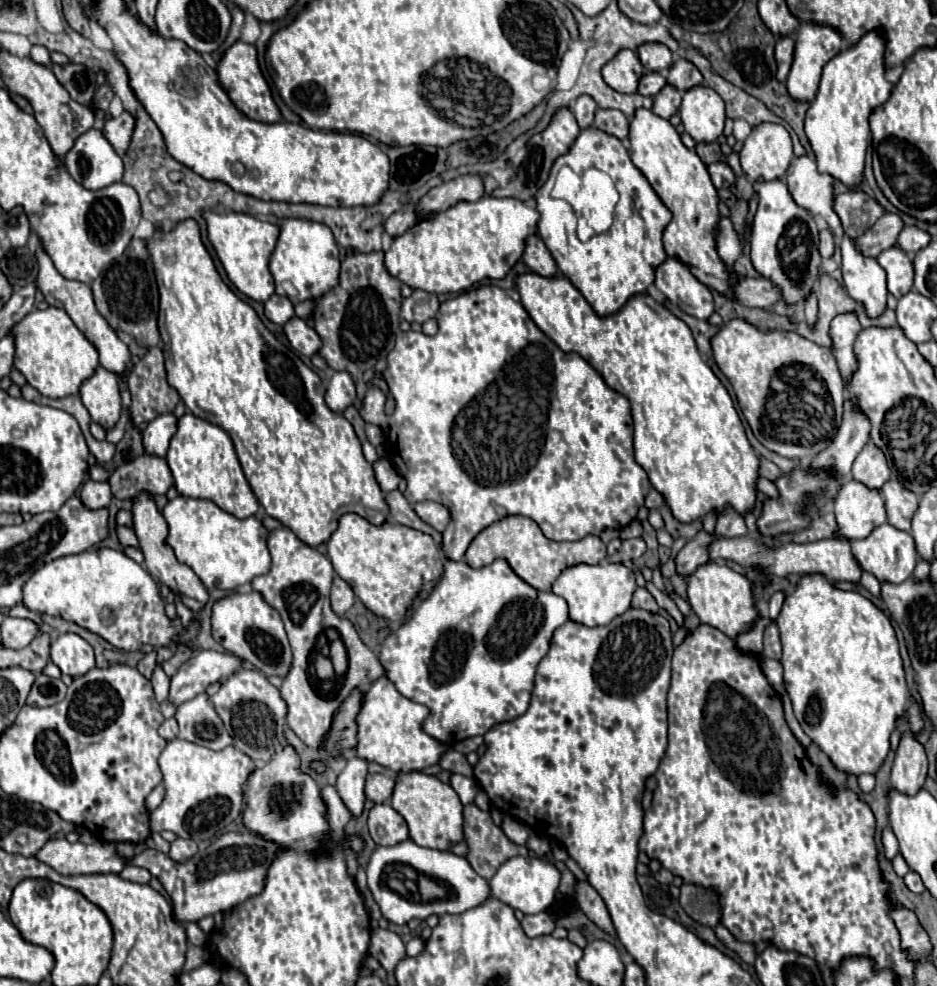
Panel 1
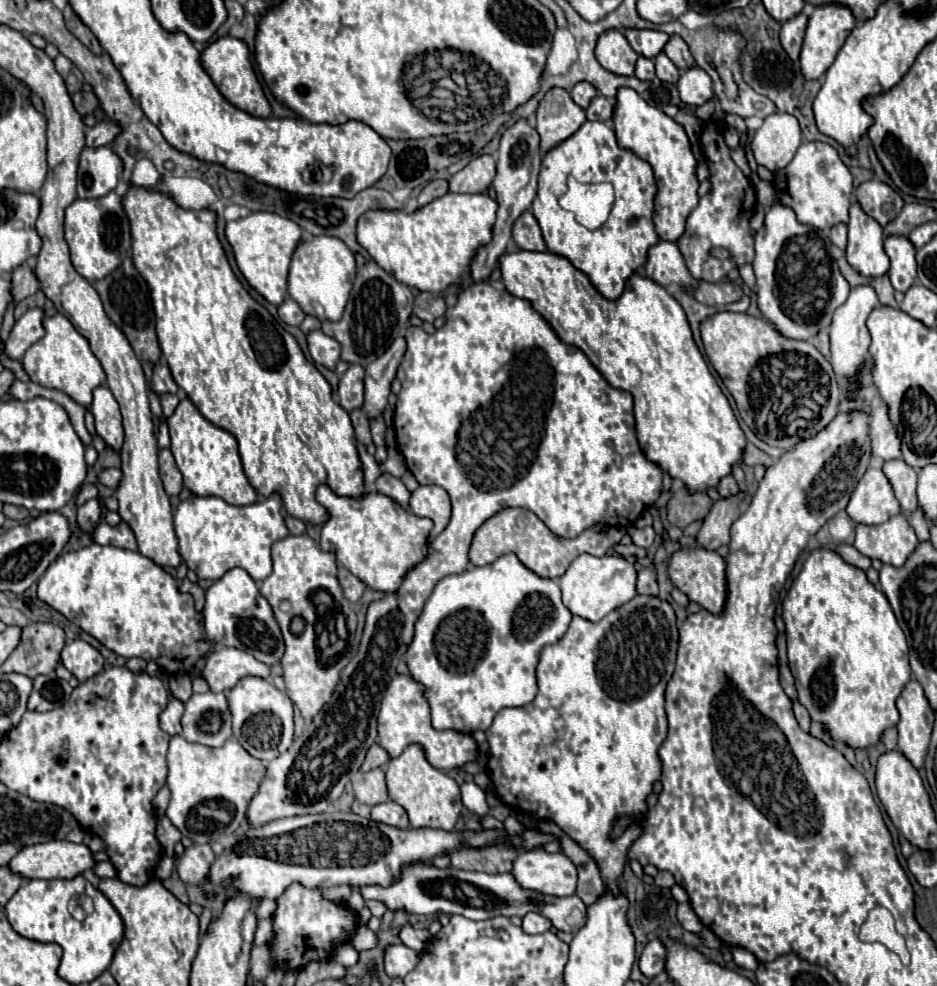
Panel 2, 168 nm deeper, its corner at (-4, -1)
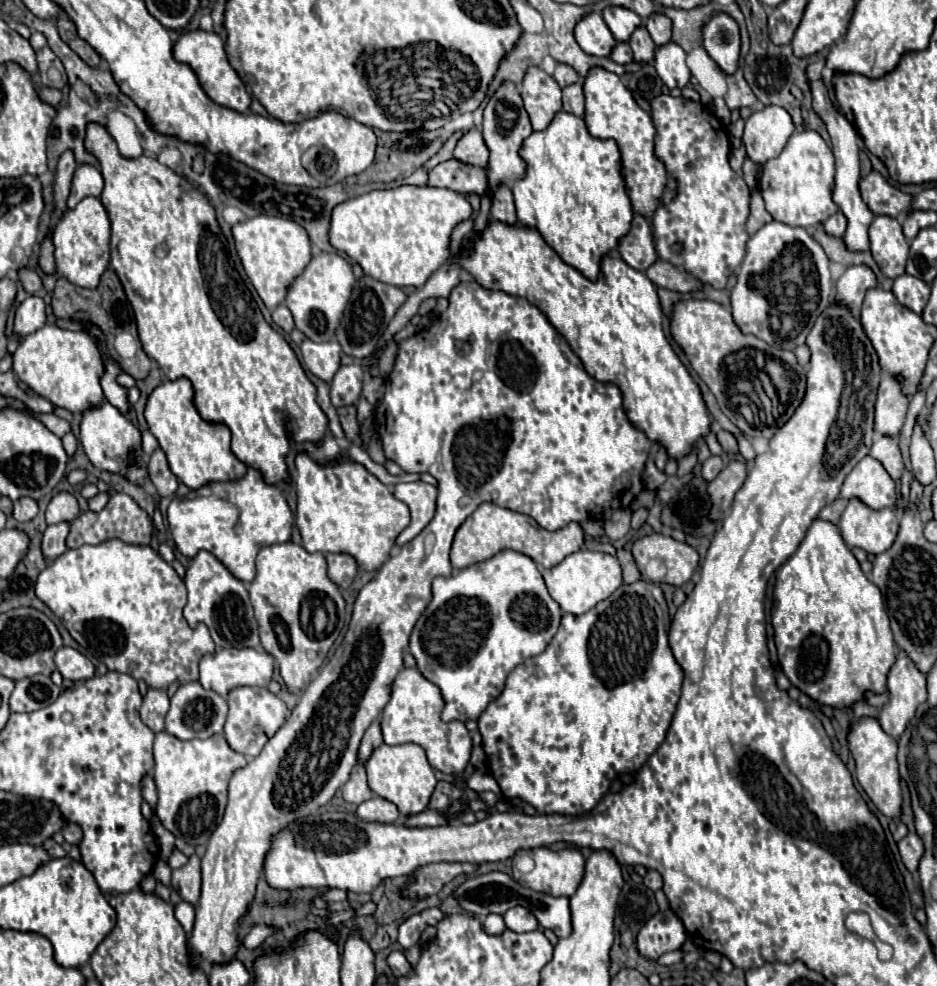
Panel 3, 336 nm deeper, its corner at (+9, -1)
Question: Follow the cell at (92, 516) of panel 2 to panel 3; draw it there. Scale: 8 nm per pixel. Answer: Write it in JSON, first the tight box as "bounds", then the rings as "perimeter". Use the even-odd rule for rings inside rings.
{"bounds":[42,521,70,561],"perimeter":[[[62,521],[56,525],[48,525],[48,529],[44,531],[44,539],[42,539],[42,549],[44,549],[44,557],[48,561],[56,559],[58,555],[62,555],[68,547],[66,547],[66,537],[70,531],[70,521]]]}

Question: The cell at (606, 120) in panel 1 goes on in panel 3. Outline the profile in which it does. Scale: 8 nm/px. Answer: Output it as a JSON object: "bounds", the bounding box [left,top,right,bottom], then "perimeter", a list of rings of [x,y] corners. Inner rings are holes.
{"bounds":[562,83,584,117],"perimeter":[[[580,83],[568,85],[568,87],[562,89],[562,93],[564,93],[564,97],[562,97],[564,111],[582,117],[584,115],[584,91],[582,91],[582,85]]]}

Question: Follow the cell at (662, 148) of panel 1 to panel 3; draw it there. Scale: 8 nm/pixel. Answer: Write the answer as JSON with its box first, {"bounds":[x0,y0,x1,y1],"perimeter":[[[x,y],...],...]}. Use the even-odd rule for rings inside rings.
{"bounds":[584,67,668,219],"perimeter":[[[598,67],[588,73],[584,81],[584,95],[586,95],[584,121],[588,125],[590,135],[598,139],[614,139],[618,143],[622,153],[622,175],[626,179],[626,191],[632,201],[634,213],[652,219],[654,211],[662,205],[662,193],[668,181],[666,167],[654,153],[656,127],[652,123],[652,117],[642,107],[638,107],[632,93],[624,87],[618,75]]]}

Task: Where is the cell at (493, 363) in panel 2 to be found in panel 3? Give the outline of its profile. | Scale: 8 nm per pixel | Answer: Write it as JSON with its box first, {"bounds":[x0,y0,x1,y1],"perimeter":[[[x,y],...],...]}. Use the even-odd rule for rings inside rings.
{"bounds":[188,281,652,967],"perimeter":[[[462,281],[452,295],[448,297],[450,305],[448,309],[432,323],[430,329],[416,333],[410,339],[404,339],[398,343],[398,353],[396,353],[396,363],[392,373],[386,377],[386,393],[382,403],[376,407],[376,431],[380,435],[384,453],[388,459],[396,461],[406,473],[430,473],[436,481],[438,481],[438,509],[436,509],[436,517],[424,527],[424,531],[414,537],[410,543],[402,545],[376,573],[376,577],[362,587],[362,591],[358,593],[358,601],[354,603],[354,613],[352,613],[352,621],[348,625],[348,633],[342,641],[342,645],[336,649],[334,657],[316,673],[316,677],[310,681],[310,685],[302,691],[298,705],[294,707],[292,715],[286,719],[286,723],[282,725],[282,729],[264,745],[264,749],[260,751],[260,755],[256,759],[252,759],[246,767],[242,767],[240,771],[236,771],[230,779],[228,785],[228,805],[226,805],[226,813],[222,823],[216,827],[216,831],[212,833],[210,841],[208,841],[208,849],[202,857],[202,895],[200,901],[196,905],[196,919],[194,919],[194,929],[188,935],[188,953],[190,953],[190,965],[192,967],[212,967],[216,963],[230,963],[240,947],[238,941],[238,921],[250,911],[250,903],[254,901],[254,891],[256,891],[256,881],[260,877],[262,871],[262,861],[266,851],[270,849],[270,837],[286,827],[288,823],[296,821],[298,817],[308,817],[310,813],[318,811],[322,805],[326,805],[338,787],[342,787],[348,781],[348,775],[352,771],[352,767],[358,763],[358,745],[360,739],[364,735],[364,731],[372,725],[372,719],[378,719],[380,711],[384,709],[384,705],[390,699],[390,683],[396,677],[396,673],[402,669],[402,653],[408,645],[408,637],[412,633],[414,623],[418,621],[418,617],[424,613],[424,607],[430,603],[432,593],[430,593],[430,583],[434,577],[438,575],[450,575],[452,573],[452,563],[450,563],[450,547],[452,547],[452,539],[454,533],[458,531],[458,527],[466,521],[466,517],[482,503],[482,501],[490,501],[496,503],[500,507],[524,513],[528,517],[532,517],[540,527],[548,529],[548,531],[556,531],[562,529],[564,525],[568,525],[570,521],[584,521],[584,519],[606,519],[610,513],[614,513],[616,509],[626,509],[630,507],[630,503],[634,501],[634,497],[644,489],[642,483],[642,473],[646,469],[646,461],[648,461],[648,453],[652,443],[646,439],[646,435],[642,431],[638,431],[636,427],[630,425],[624,409],[622,409],[622,393],[616,385],[612,383],[600,383],[598,389],[598,381],[594,377],[590,377],[580,359],[576,357],[576,353],[570,349],[570,345],[566,343],[566,339],[550,325],[550,321],[544,317],[544,313],[530,305],[526,299],[522,297],[514,297],[514,295],[506,295],[502,291],[488,291],[482,285],[478,285],[476,281]]]}

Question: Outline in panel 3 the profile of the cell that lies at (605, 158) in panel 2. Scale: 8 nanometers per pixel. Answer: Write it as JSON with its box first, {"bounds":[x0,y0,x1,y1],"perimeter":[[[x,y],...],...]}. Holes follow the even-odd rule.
{"bounds":[512,111,634,281],"perimeter":[[[560,111],[544,131],[524,141],[520,155],[528,167],[526,177],[512,187],[518,223],[536,229],[564,263],[596,281],[602,259],[618,249],[634,217],[618,145],[592,137],[582,117]]]}

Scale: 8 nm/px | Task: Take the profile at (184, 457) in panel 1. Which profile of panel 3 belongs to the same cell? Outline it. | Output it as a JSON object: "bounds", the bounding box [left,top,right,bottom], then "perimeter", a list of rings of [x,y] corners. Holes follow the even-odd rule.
{"bounds":[144,379,246,489],"perimeter":[[[188,379],[166,381],[156,387],[144,411],[148,429],[166,453],[170,471],[188,487],[200,489],[208,483],[236,481],[246,475],[246,467],[230,451],[230,429],[204,421],[192,403],[192,385]]]}

